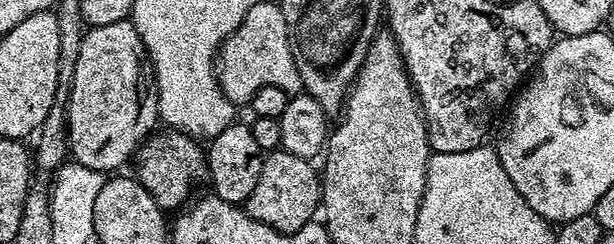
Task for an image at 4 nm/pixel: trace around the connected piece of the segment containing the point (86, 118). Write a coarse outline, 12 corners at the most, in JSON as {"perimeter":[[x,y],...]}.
{"perimeter":[[132,22],[89,27],[65,110],[68,154],[116,172],[154,130]]}

